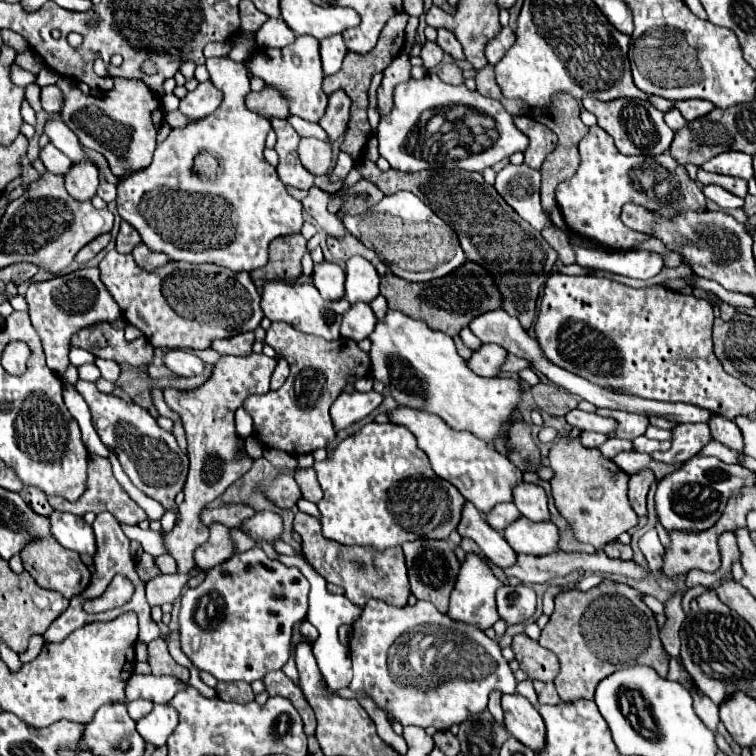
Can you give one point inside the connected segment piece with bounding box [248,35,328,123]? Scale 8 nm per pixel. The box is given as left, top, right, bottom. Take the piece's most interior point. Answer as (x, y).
(295, 69)

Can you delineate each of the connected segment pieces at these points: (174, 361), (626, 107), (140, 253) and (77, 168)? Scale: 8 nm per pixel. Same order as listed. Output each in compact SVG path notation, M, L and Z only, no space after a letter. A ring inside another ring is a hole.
M172 349L166 351L164 355L164 365L182 377L192 377L192 375L200 375L204 369L202 359L198 359L194 353L190 351L180 351L180 349Z
M582 99L586 111L598 117L598 125L614 137L616 147L622 155L660 155L670 149L674 133L664 123L664 113L654 109L648 101L642 99L614 99L614 101L598 101L598 99Z
M144 243L136 245L134 251L132 251L132 255L134 255L136 263L138 263L142 269L146 269L146 271L154 271L156 267L160 267L160 265L164 265L164 263L168 261L168 257L166 257L164 253L154 253L154 251L150 251Z
M86 161L86 163L72 163L70 171L64 175L66 191L78 199L78 201L90 201L96 195L98 187L98 169Z

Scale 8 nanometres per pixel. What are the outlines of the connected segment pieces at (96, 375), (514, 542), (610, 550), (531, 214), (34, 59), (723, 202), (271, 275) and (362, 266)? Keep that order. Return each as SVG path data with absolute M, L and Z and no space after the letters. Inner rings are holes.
M86 363L82 367L78 367L78 373L82 379L86 381L98 381L100 379L100 369L96 369L94 363Z
M518 517L502 531L502 535L516 553L546 555L558 549L558 529L550 521L534 523L526 517Z
M612 541L606 545L604 553L610 557L610 559L624 559L624 561L630 561L632 559L632 549L630 545L622 545L620 541Z
M522 165L504 167L494 181L494 189L502 199L536 231L550 227L550 219L540 205L540 171Z
M28 49L28 51L24 51L24 53L18 53L14 63L16 63L18 67L22 67L24 71L30 71L30 73L34 73L34 75L38 75L38 71L46 67L46 65L42 63L40 55L38 55L38 53L34 53L32 49Z
M718 185L704 187L704 195L708 199L712 199L716 205L720 205L722 209L742 209L744 207L744 199L742 197L736 197L732 193L728 193L726 189L718 187Z
M278 237L270 243L268 265L252 271L254 281L286 281L294 283L302 275L300 259L304 255L304 237Z
M350 257L346 261L346 283L344 297L350 303L370 303L380 293L380 277L370 261L364 257Z

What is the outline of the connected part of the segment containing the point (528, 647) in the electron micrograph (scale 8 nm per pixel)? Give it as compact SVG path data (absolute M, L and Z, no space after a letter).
M526 635L514 637L512 651L516 655L516 661L520 663L520 669L526 671L528 679L552 681L560 669L556 655L552 651L540 647L538 641L532 641Z

